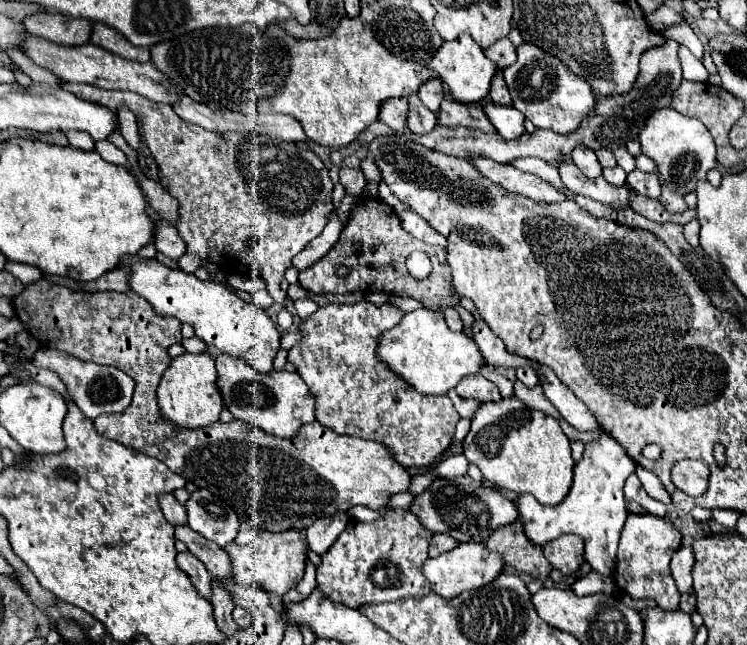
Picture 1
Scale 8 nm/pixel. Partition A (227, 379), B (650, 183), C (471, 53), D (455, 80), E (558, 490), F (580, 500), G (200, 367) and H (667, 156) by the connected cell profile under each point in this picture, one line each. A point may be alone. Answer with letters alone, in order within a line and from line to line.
A
B
C D
E
F
G
H

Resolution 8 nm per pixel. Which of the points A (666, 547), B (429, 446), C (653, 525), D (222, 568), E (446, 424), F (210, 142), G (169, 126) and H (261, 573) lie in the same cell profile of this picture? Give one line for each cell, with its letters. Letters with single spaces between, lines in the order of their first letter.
A C
B E
D
F G
H

